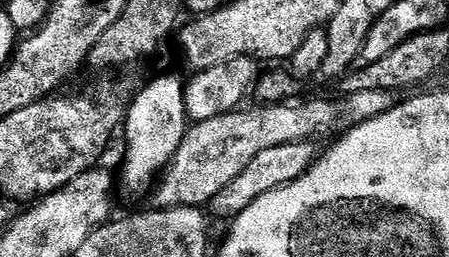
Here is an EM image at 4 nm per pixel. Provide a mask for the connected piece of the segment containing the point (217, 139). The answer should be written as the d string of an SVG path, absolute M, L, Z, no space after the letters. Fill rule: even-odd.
M381 89L352 91L344 96L340 103L335 99L311 99L308 103L296 102L294 105L290 102L263 105L258 108L260 111L236 109L228 115L188 126L187 136L157 180L153 191L154 206L159 209L202 208L210 204L213 196L221 193L221 189L225 189L225 185L229 185L229 181L233 181L233 177L237 177L237 173L241 173L241 169L245 169L245 165L249 165L249 161L253 161L253 157L264 149L273 149L273 145L311 141L316 138L314 135L335 129L353 128L373 117L381 117L381 113L394 107L397 102L392 92Z

